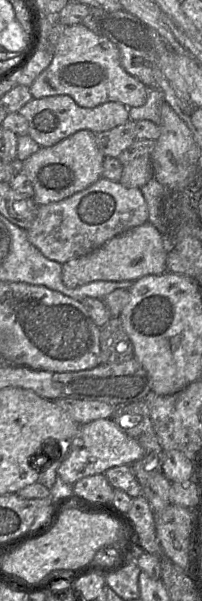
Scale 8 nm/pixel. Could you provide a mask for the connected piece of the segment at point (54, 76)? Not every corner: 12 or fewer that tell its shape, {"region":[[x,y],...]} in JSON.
{"region":[[64,28],[33,98],[68,95],[82,107],[144,105],[149,89],[117,47]]}

